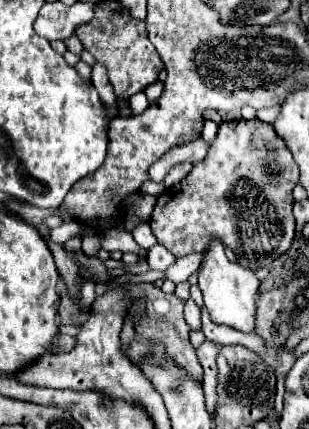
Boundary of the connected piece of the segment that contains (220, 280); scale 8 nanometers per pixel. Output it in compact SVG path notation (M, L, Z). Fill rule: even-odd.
M212 236L208 246L202 252L202 264L198 272L198 286L204 294L204 306L208 308L212 320L216 324L226 324L230 328L236 328L240 332L252 332L254 330L254 308L256 308L256 296L260 280L256 274L248 268L242 268L240 264L232 264L226 254L220 238Z

